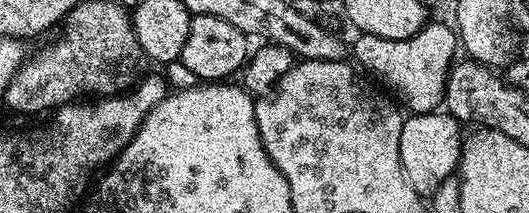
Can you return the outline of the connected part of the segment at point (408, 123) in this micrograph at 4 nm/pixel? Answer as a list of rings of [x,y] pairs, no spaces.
[[[444,110],[409,114],[402,119],[399,130],[399,158],[405,171],[405,178],[416,192],[432,194],[442,182],[450,179],[458,171],[463,143],[461,128],[459,121]]]

